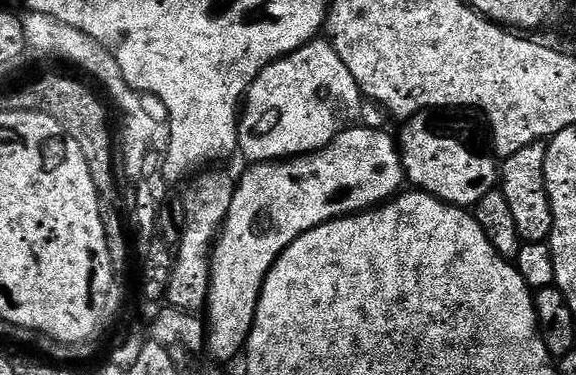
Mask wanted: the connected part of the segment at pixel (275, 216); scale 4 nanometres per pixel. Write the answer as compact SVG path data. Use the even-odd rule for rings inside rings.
M349 127L346 131L344 128L338 130L335 138L333 138L326 147L318 151L313 151L309 155L294 155L292 159L283 159L272 163L258 163L250 166L250 168L250 171L247 172L242 179L240 177L236 180L234 201L231 203L231 209L230 212L227 213L225 223L221 226L220 235L217 236L210 261L210 287L207 304L207 312L209 311L209 319L207 318L207 351L210 351L217 359L233 359L236 355L238 358L238 356L244 352L245 345L249 341L249 334L253 328L255 313L259 305L259 297L261 296L261 290L265 284L267 273L275 265L277 258L279 258L300 235L307 233L311 229L315 229L319 225L329 223L332 219L343 219L346 215L359 215L362 211L372 211L373 208L379 207L383 203L388 203L407 183L405 167L401 164L398 140L394 138L394 136L392 139L385 131L376 131L373 127Z

